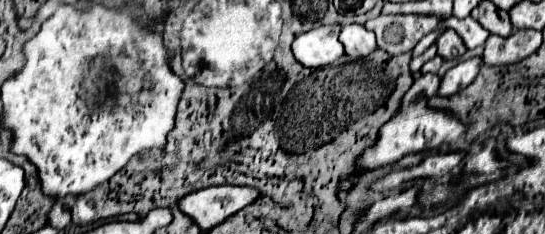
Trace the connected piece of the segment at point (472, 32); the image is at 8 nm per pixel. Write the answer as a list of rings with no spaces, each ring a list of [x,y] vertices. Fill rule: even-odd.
[[[451,16],[449,20],[441,22],[441,26],[439,26],[439,30],[445,30],[445,28],[453,28],[463,38],[463,42],[469,50],[483,46],[485,40],[489,38],[489,32],[479,22],[475,22],[471,16],[467,16],[467,18]]]

